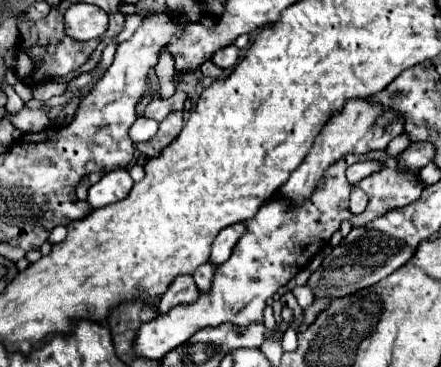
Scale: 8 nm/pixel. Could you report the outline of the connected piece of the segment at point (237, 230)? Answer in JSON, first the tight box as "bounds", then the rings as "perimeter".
{"bounds":[211,223,245,265],"perimeter":[[[235,223],[235,225],[229,225],[225,227],[213,241],[213,247],[211,247],[211,263],[215,265],[221,265],[233,251],[237,239],[243,235],[245,231],[245,225],[243,223]]]}

